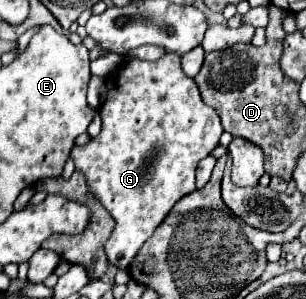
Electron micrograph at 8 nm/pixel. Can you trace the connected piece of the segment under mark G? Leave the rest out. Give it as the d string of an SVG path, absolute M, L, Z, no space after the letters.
M166 53L158 61L122 57L120 67L110 77L106 77L106 87L106 101L100 107L102 131L94 139L90 139L90 143L82 147L76 145L70 157L74 159L76 169L84 173L88 191L98 197L100 203L114 217L116 227L110 241L104 245L106 257L110 263L126 269L132 263L132 257L136 257L136 253L144 245L144 241L154 233L154 229L176 205L176 201L196 189L194 173L198 161L208 157L212 149L220 145L222 125L218 113L212 107L204 105L196 81L186 77L180 67L180 57L176 57L174 53Z

